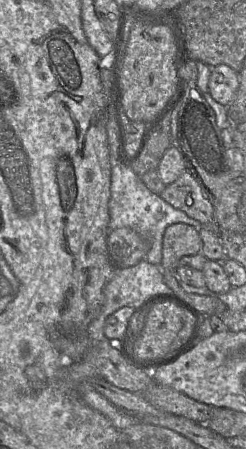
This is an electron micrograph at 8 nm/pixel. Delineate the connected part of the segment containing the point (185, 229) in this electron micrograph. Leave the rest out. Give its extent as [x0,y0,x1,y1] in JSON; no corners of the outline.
[162,223,202,270]

